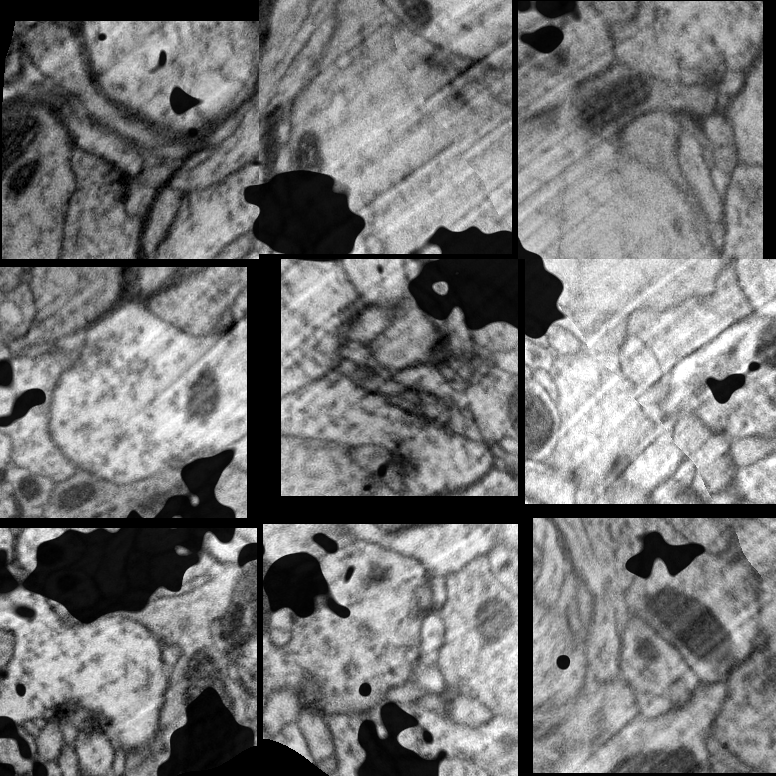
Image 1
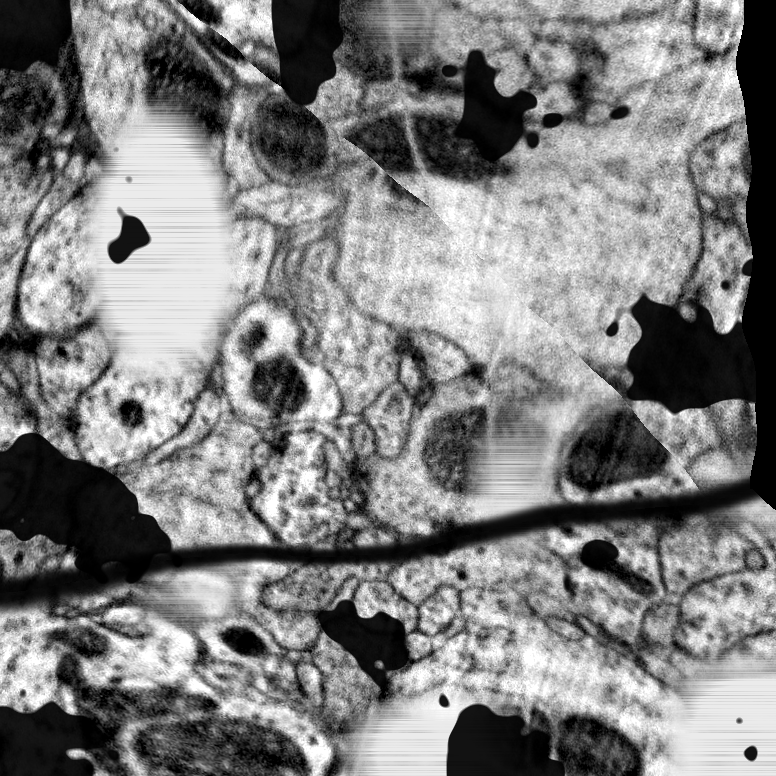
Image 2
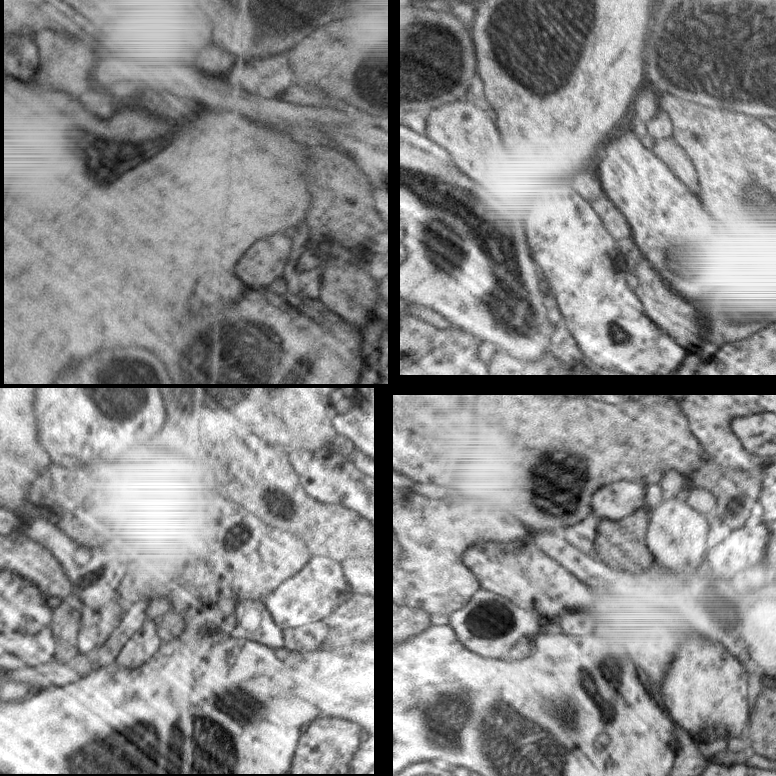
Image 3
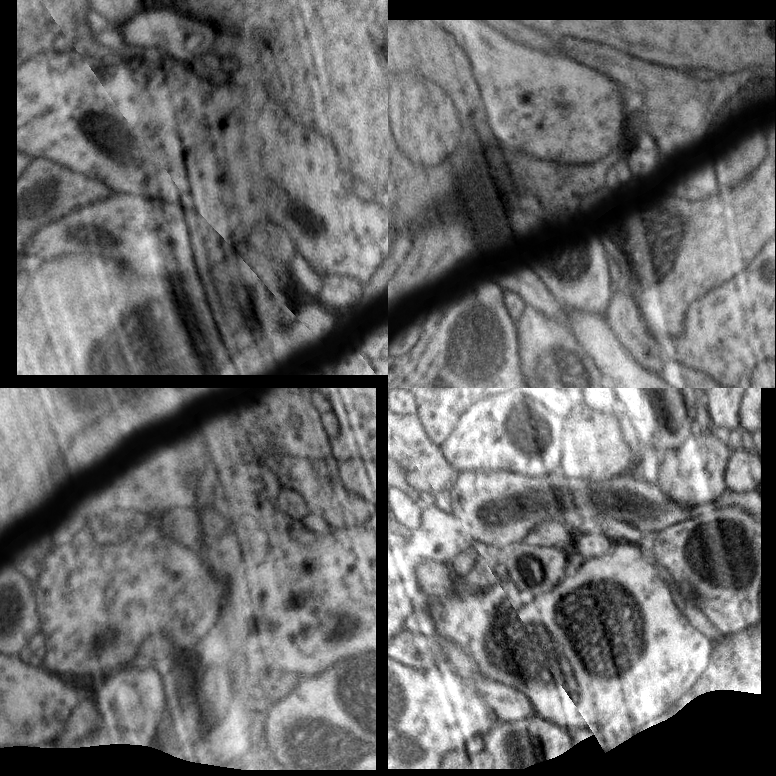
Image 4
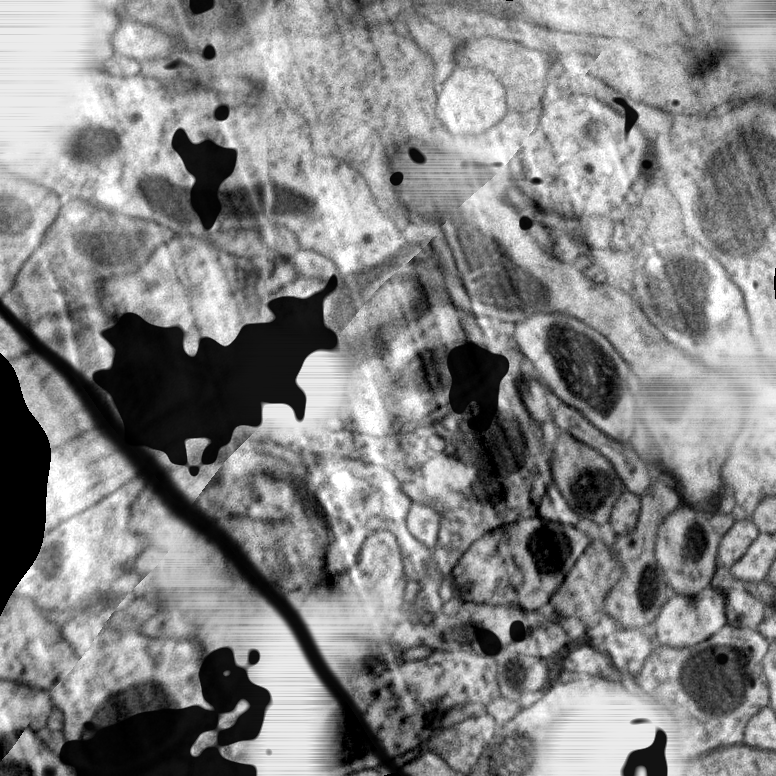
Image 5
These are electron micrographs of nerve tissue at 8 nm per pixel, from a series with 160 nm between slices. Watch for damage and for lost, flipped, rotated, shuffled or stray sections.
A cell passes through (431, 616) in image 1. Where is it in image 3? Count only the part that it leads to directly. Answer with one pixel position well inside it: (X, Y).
(309, 597)

